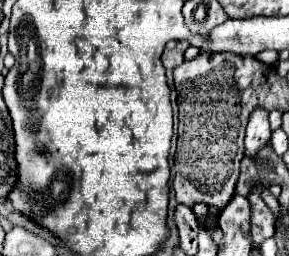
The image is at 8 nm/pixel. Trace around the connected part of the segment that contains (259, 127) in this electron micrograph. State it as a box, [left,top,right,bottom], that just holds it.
[245,110,271,158]

